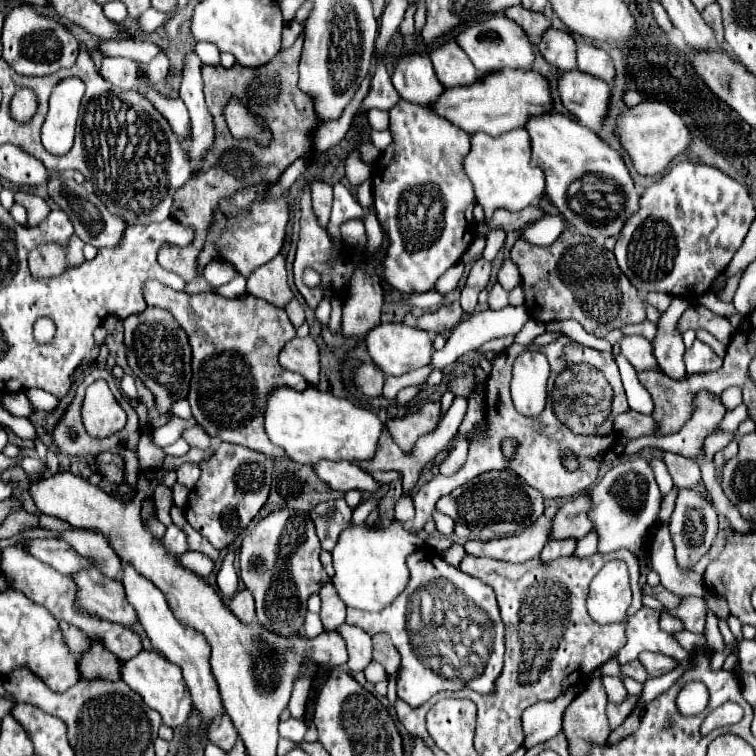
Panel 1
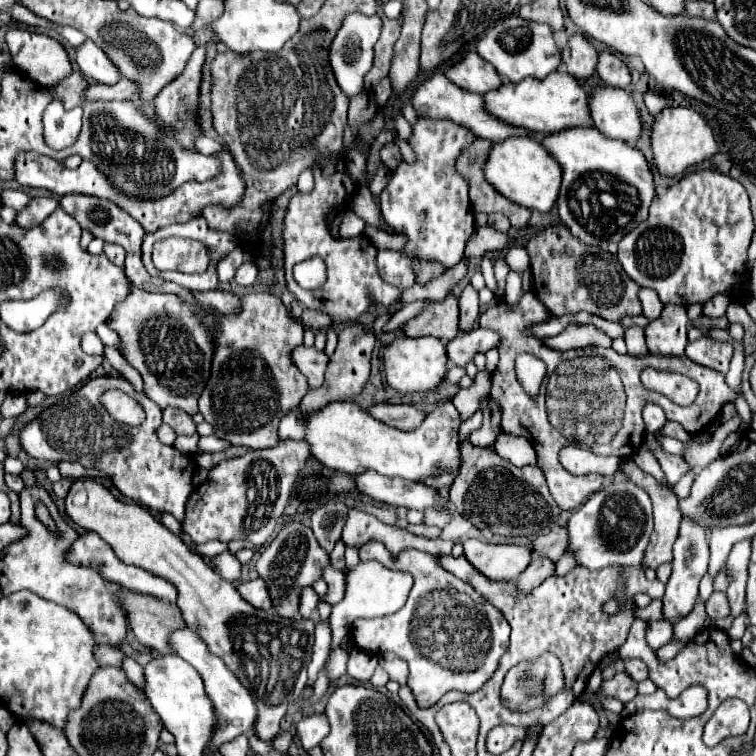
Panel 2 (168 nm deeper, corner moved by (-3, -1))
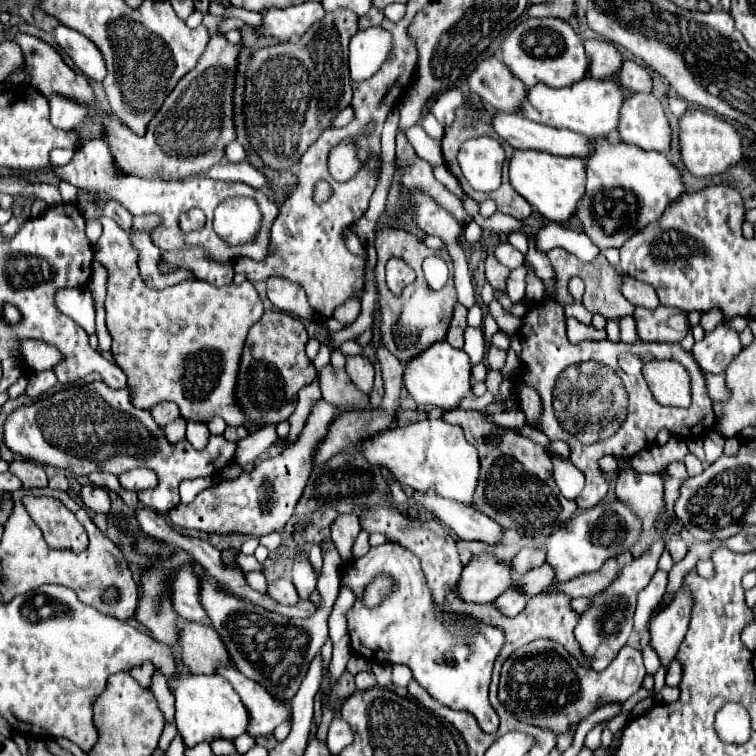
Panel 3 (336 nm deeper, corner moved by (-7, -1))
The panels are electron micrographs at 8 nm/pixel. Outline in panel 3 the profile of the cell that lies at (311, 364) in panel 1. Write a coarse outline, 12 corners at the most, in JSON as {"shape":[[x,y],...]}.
{"shape":[[325,365],[319,373],[323,399],[341,411],[369,409],[349,375]]}

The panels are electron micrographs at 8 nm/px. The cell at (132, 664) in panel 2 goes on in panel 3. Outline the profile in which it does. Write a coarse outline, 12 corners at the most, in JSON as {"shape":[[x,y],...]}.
{"shape":[[153,675],[151,691],[167,723],[173,723],[175,697],[167,681]]}

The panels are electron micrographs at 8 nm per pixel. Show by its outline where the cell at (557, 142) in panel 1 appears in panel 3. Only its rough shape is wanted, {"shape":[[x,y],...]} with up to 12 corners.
{"shape":[[599,137],[577,217],[621,247],[685,193],[665,153]]}

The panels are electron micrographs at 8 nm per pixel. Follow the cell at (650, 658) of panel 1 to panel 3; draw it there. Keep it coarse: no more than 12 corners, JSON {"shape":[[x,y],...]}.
{"shape":[[551,639],[515,649],[499,701],[555,735],[641,689],[641,651],[601,673]]}

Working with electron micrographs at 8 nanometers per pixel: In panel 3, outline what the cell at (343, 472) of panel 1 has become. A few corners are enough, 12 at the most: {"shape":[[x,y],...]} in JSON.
{"shape":[[443,497],[413,499],[459,539],[499,545],[505,529],[473,507]]}

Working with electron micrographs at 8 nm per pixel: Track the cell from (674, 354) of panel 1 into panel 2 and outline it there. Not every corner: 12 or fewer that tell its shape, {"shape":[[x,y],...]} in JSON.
{"shape":[[665,305],[645,327],[653,355],[681,357],[688,344],[687,311]]}

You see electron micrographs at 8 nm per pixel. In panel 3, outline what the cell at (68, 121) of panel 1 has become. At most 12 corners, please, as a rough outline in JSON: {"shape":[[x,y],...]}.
{"shape":[[60,95],[48,99],[51,123],[71,131],[87,113]]}

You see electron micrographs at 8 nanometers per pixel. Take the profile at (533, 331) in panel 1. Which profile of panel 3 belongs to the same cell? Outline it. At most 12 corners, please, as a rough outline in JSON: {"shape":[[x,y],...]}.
{"shape":[[565,317],[571,343],[597,341],[607,337],[605,329],[583,325]]}

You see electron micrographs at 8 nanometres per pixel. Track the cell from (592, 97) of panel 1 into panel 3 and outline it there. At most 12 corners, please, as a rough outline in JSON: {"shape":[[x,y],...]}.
{"shape":[[651,93],[627,97],[617,131],[625,143],[665,153],[669,119]]}

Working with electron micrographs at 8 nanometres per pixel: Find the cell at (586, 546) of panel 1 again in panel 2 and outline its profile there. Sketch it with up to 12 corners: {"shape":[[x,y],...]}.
{"shape":[[565,553],[557,561],[557,575],[567,575],[577,567],[573,553]]}

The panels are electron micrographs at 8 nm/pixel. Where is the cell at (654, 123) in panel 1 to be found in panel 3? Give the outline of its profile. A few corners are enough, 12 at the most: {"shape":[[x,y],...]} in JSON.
{"shape":[[691,107],[681,117],[681,157],[697,177],[743,159],[741,135]]}

